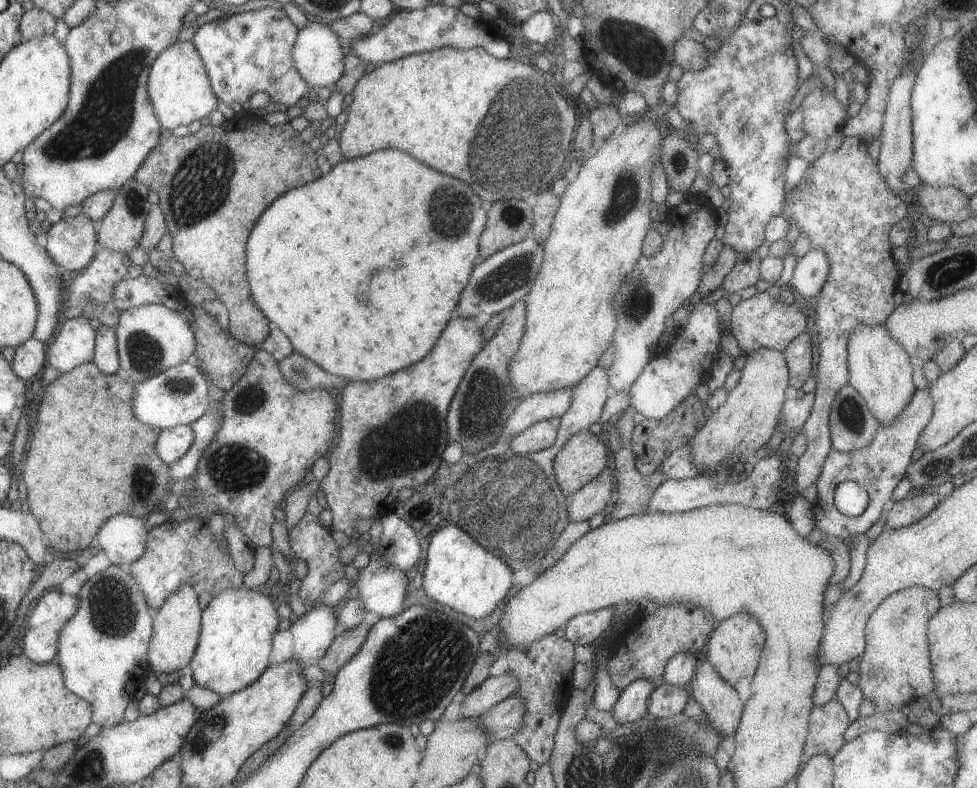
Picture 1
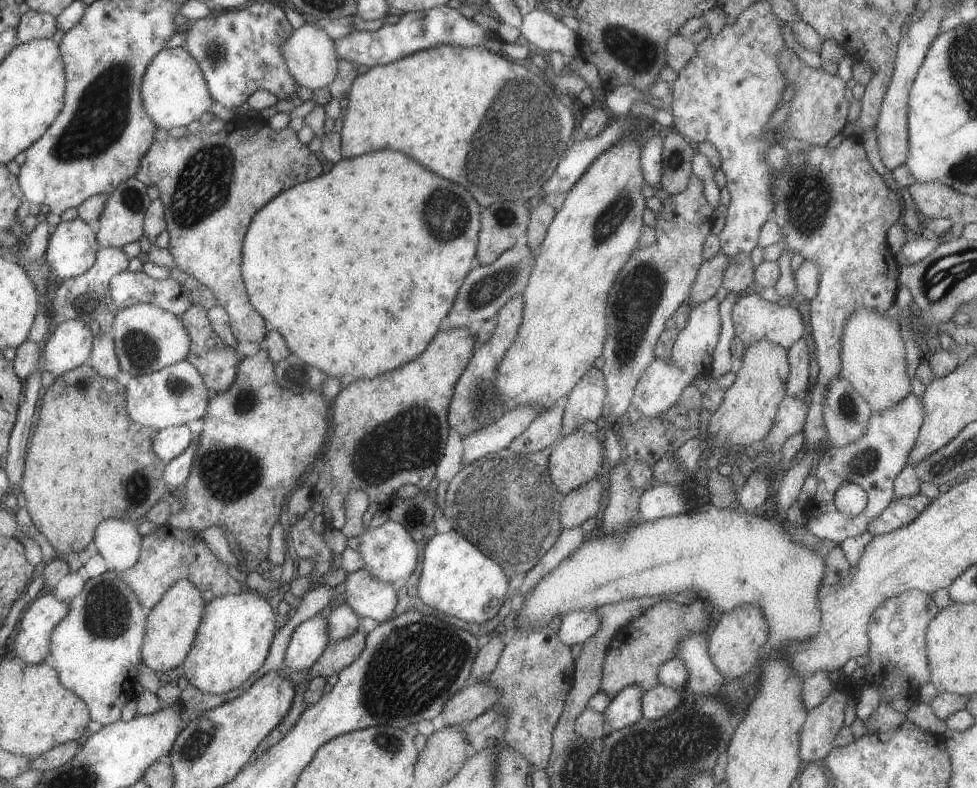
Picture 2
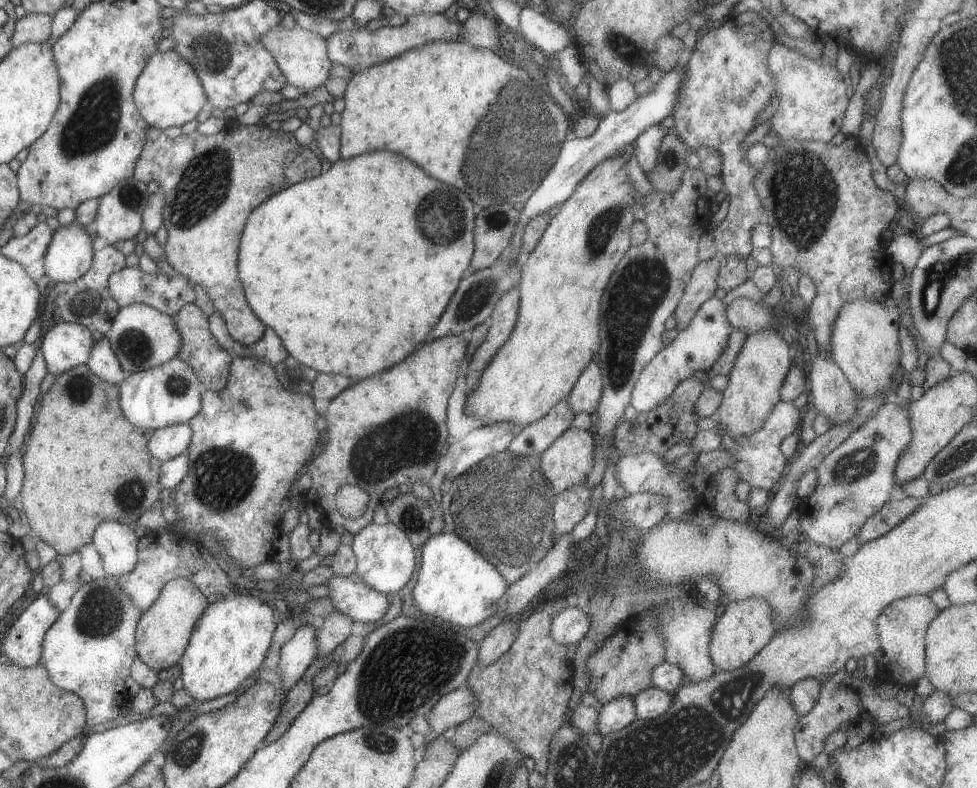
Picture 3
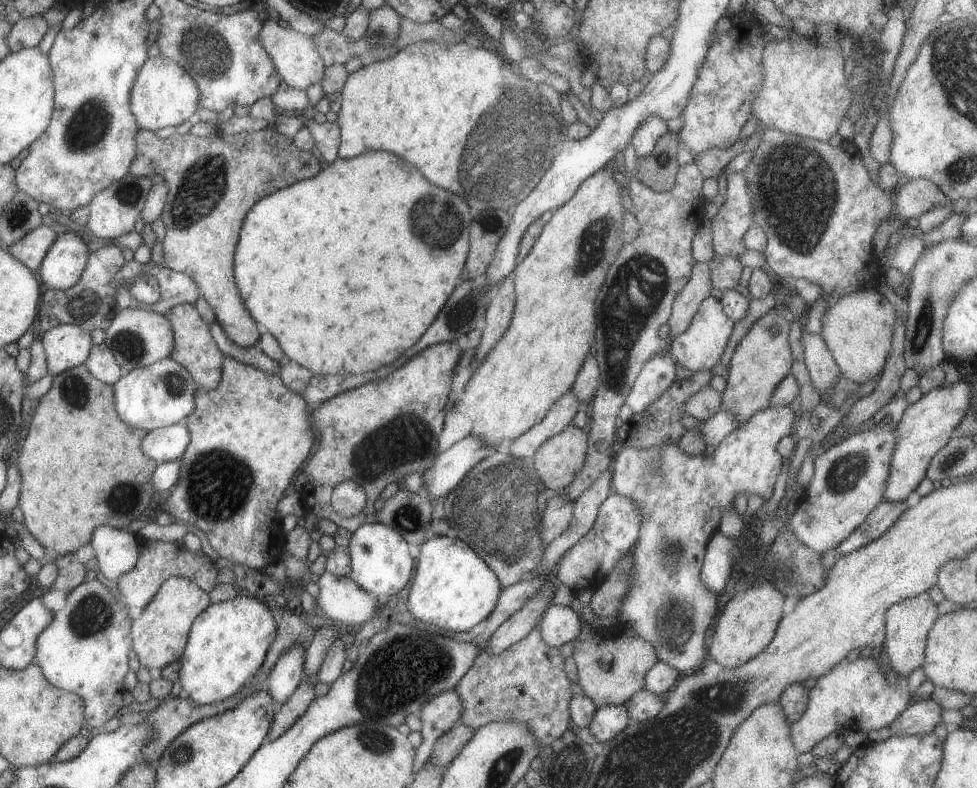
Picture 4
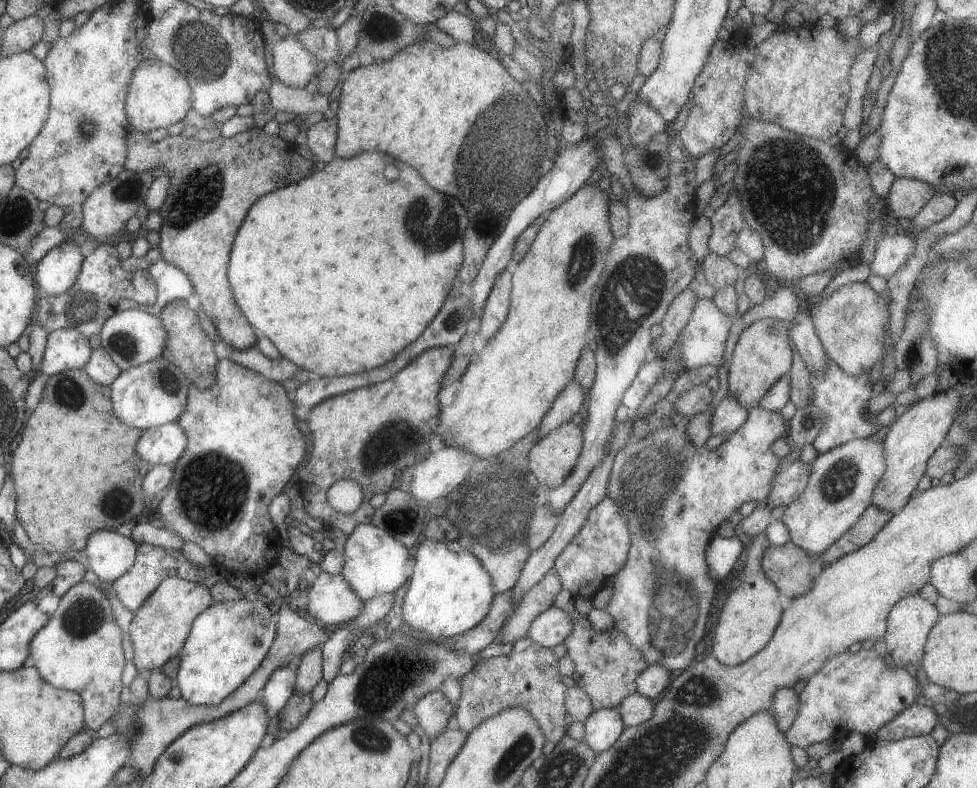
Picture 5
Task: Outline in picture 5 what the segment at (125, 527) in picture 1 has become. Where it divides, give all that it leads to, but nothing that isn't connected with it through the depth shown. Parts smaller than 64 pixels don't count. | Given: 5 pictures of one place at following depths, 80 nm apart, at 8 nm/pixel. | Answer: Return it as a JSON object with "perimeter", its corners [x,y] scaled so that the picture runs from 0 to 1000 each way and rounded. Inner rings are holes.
{"perimeter":[[[116,671],[98,673],[88,685],[90,723],[102,737],[116,739],[137,714],[139,689]]]}

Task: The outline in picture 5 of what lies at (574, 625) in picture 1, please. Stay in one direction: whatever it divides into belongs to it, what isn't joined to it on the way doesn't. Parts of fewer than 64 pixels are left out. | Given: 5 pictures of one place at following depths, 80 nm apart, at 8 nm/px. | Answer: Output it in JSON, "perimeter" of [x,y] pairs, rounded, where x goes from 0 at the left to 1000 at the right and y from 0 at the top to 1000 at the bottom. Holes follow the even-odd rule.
{"perimeter":[[[562,770],[547,784],[537,808],[555,821],[566,822],[574,817],[585,801],[585,784],[577,774]]]}

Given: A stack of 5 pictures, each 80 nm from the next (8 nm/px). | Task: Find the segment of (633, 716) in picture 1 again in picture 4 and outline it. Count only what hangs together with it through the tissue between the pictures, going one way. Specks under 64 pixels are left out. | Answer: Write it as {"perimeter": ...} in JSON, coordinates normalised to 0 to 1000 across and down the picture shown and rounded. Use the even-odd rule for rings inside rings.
{"perimeter":[[[640,893],[610,897],[602,925],[611,942],[616,943],[627,937],[645,918]]]}

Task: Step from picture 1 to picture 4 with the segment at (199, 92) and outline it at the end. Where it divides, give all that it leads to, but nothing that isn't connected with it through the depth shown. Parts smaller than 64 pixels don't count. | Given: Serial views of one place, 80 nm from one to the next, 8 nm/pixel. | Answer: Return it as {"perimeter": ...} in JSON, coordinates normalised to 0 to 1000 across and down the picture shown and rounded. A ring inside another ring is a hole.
{"perimeter":[[[162,69],[150,72],[142,85],[133,114],[132,135],[142,164],[159,166],[168,160],[180,161],[191,154],[203,137],[203,124],[204,115],[193,93],[173,72]]]}

